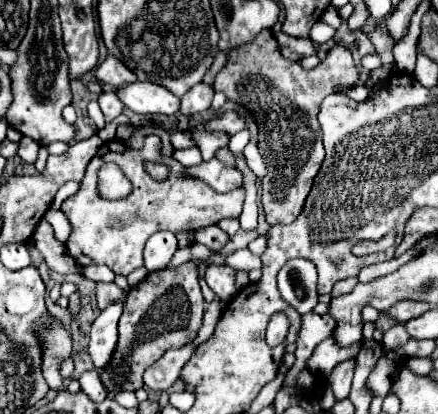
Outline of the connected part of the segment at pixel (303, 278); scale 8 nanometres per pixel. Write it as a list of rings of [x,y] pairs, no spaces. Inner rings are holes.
[[[291,259],[279,271],[279,291],[299,313],[311,313],[319,303],[317,270],[307,259]]]

